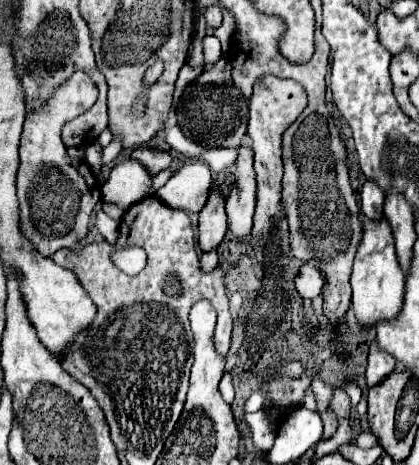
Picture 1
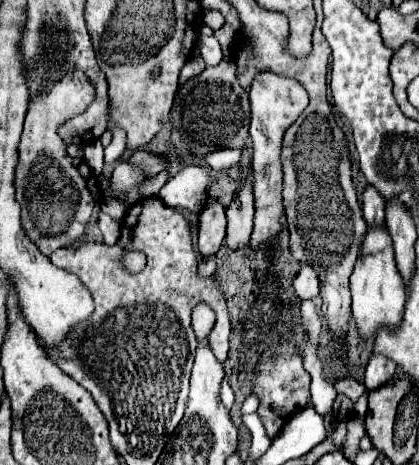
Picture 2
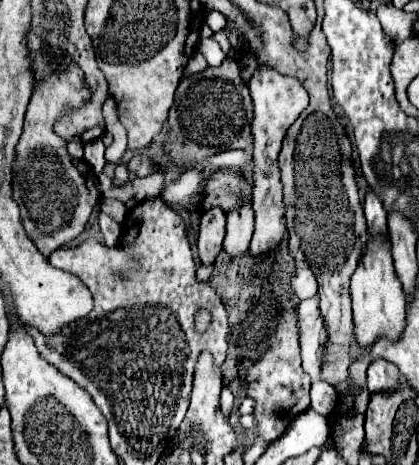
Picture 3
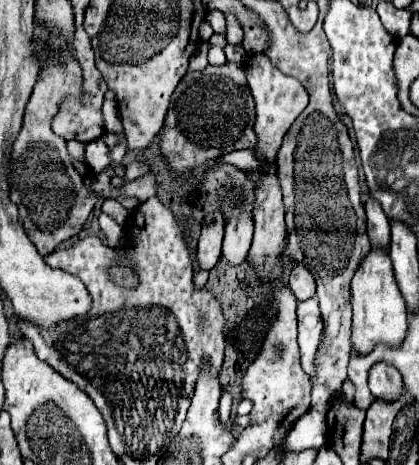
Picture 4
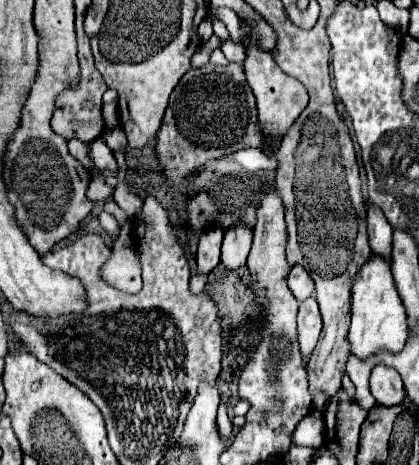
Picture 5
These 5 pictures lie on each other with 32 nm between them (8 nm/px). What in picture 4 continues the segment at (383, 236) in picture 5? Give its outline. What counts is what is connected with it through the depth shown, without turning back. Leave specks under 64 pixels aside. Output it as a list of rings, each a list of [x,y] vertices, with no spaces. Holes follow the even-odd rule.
[[[368,196],[366,200],[366,220],[368,220],[368,236],[370,242],[378,248],[388,248],[388,240],[390,240],[390,224],[388,218],[384,214],[384,210],[380,208],[380,204]]]

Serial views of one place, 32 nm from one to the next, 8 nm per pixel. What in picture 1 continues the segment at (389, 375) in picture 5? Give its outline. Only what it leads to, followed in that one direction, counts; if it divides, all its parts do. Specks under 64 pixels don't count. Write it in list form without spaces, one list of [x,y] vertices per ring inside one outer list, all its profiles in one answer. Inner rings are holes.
[[[372,340],[368,352],[368,368],[366,368],[368,386],[382,382],[394,368],[396,368],[396,360],[388,352],[384,352],[376,340]]]

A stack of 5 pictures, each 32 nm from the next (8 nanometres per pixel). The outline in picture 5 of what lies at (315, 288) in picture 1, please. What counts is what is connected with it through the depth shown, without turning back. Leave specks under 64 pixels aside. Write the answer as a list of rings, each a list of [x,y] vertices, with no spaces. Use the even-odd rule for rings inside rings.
[[[292,266],[288,274],[288,288],[296,296],[296,300],[306,300],[314,294],[314,280],[302,266]]]

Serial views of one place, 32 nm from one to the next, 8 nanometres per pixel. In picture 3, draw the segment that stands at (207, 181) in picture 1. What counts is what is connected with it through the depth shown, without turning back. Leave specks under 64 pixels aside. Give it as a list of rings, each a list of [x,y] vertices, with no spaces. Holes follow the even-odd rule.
[[[186,168],[174,182],[170,182],[162,190],[162,200],[166,204],[178,204],[178,206],[188,208],[190,212],[196,212],[200,210],[206,182],[208,178],[202,174],[202,170]]]

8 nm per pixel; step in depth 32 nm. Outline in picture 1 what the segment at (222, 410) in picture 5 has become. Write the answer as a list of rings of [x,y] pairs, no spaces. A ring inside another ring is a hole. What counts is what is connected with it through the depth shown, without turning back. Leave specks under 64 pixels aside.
[[[224,372],[222,380],[220,380],[220,392],[222,392],[222,398],[232,404],[234,400],[234,386],[232,386],[232,376],[228,376],[228,372]]]

